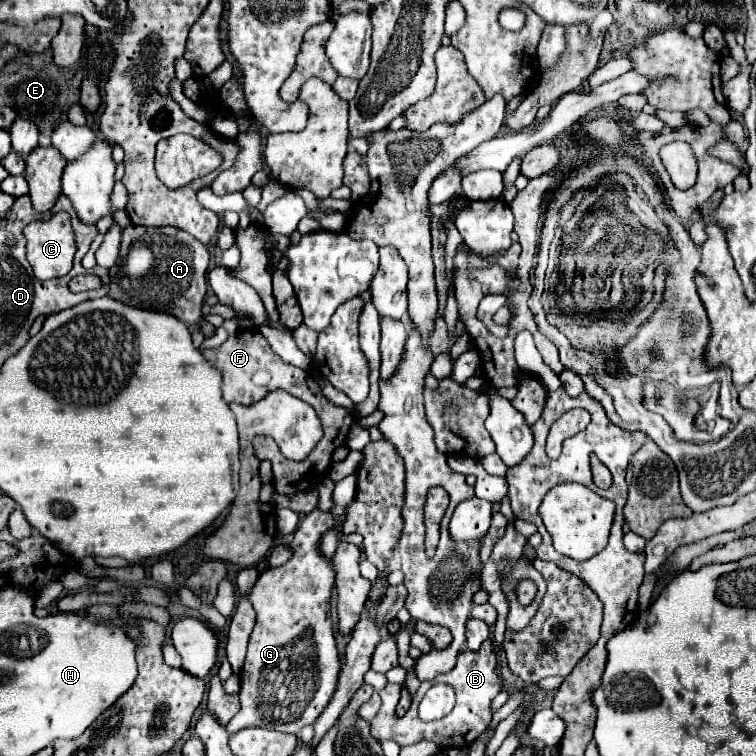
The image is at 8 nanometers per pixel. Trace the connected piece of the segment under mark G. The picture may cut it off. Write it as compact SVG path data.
M314 509L306 515L288 545L292 549L290 561L284 567L264 571L250 591L256 625L240 673L242 709L226 725L230 733L246 725L300 733L304 725L312 725L320 717L336 691L342 663L330 619L334 565L320 551L320 539L332 525L330 511Z

